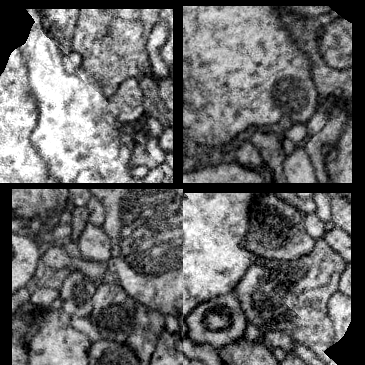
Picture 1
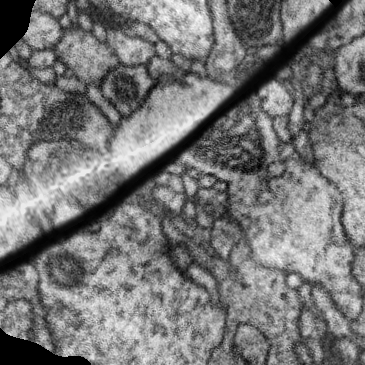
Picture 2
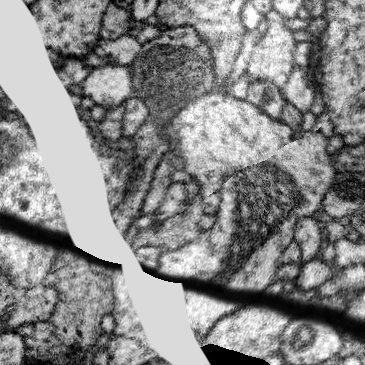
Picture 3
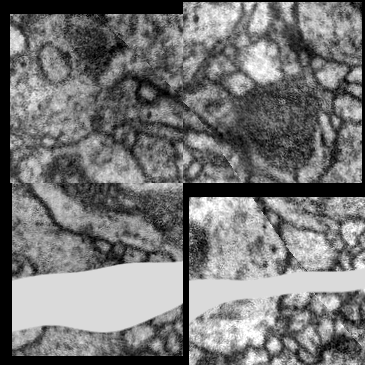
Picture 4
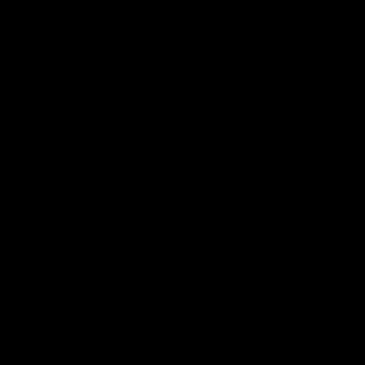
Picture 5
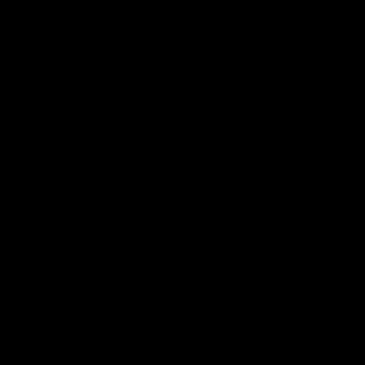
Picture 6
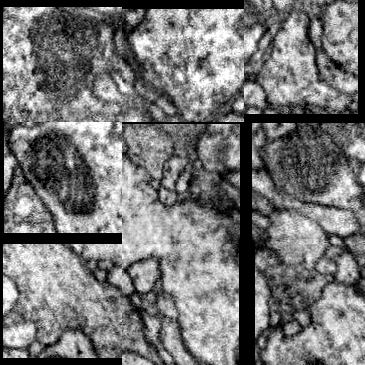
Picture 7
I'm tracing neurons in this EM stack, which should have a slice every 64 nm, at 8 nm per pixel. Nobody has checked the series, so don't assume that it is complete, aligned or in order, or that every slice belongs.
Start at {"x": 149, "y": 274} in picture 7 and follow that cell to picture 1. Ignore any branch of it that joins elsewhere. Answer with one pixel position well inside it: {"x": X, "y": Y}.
{"x": 94, "y": 244}

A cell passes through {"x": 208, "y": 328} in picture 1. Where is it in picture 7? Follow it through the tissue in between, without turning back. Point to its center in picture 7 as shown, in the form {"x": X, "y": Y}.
{"x": 261, "y": 258}

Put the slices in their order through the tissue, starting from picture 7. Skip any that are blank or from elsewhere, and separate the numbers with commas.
7, 4, 3, 2, 1

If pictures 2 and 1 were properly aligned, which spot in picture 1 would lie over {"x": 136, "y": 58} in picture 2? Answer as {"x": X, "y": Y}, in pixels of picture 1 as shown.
{"x": 198, "y": 344}

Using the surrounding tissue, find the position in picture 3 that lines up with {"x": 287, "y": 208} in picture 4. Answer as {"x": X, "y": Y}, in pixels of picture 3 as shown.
{"x": 231, "y": 77}

